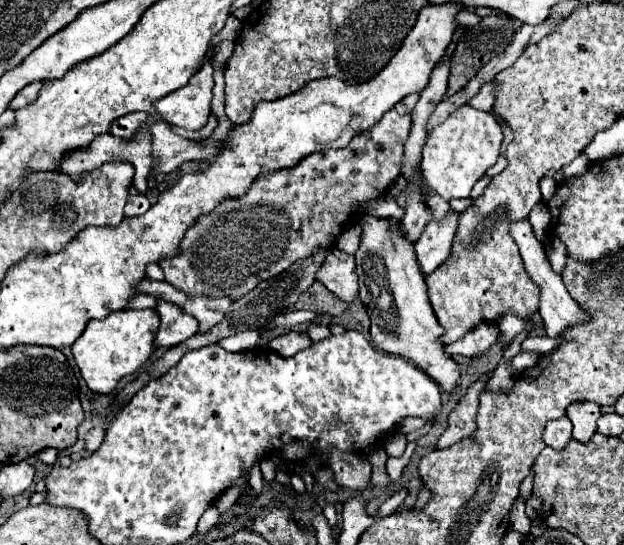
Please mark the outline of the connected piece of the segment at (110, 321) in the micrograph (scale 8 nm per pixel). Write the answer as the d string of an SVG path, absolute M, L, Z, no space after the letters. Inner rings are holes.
M118 310L102 320L90 320L80 338L72 344L74 360L88 388L98 394L110 394L122 376L136 372L154 352L154 336L160 326L156 310Z

